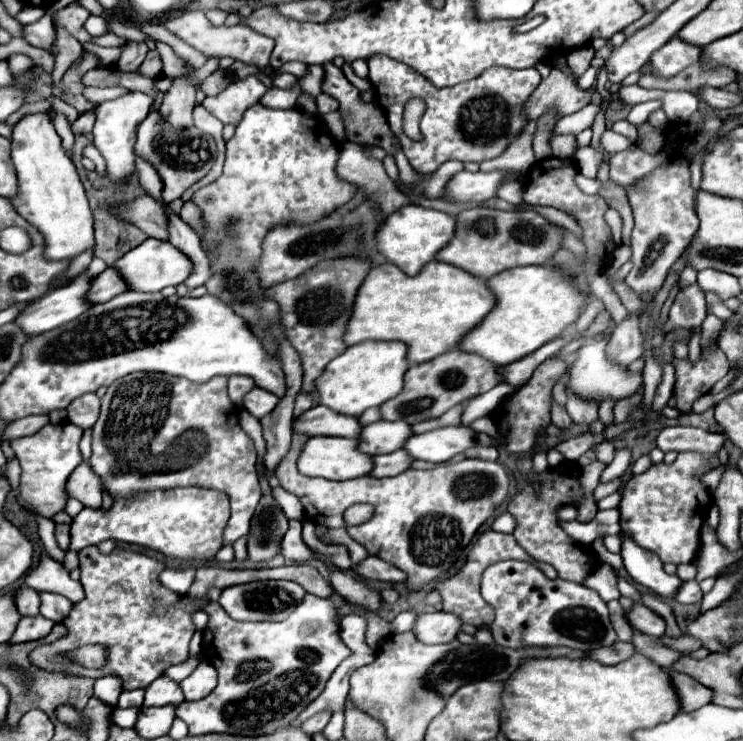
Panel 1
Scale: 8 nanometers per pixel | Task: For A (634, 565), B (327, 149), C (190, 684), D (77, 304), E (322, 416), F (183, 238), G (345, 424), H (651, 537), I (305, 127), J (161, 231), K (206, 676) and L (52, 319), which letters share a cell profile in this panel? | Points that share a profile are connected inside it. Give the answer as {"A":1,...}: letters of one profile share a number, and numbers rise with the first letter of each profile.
{"A":1,"B":2,"C":3,"D":4,"E":5,"F":6,"G":5,"H":7,"I":2,"J":8,"K":3,"L":4}

